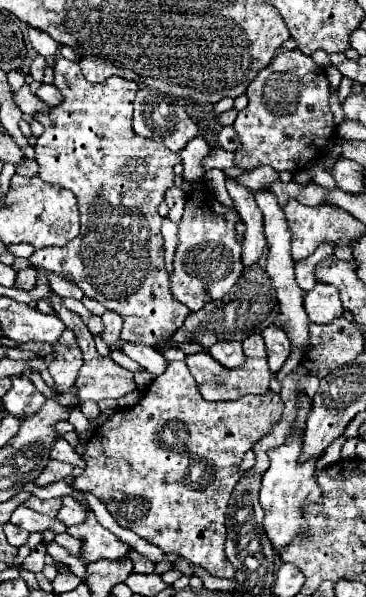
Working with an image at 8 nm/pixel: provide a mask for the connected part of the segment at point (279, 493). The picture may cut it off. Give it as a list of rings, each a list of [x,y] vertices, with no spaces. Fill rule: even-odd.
[[[302,396],[300,404],[298,404],[296,426],[282,446],[268,452],[270,468],[264,472],[264,478],[262,478],[262,488],[260,488],[260,506],[264,510],[264,524],[262,526],[266,530],[270,544],[274,546],[276,554],[280,554],[282,548],[286,548],[294,538],[306,536],[308,522],[302,518],[304,506],[306,504],[318,504],[318,500],[322,500],[322,492],[320,492],[320,488],[314,480],[314,472],[316,472],[314,460],[308,460],[304,464],[298,462],[298,456],[302,452],[302,438],[304,438],[302,430],[306,426],[310,406],[312,406],[310,398]]]

